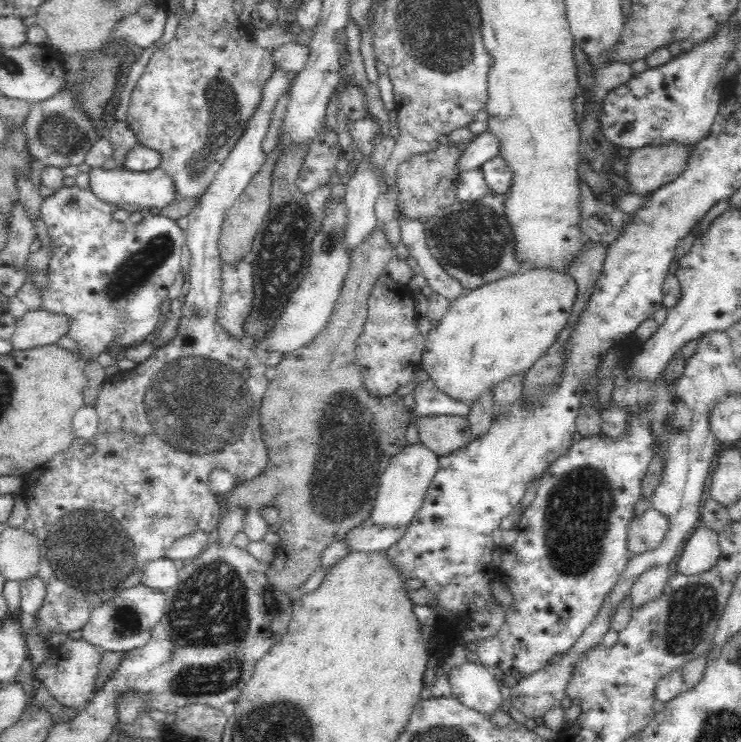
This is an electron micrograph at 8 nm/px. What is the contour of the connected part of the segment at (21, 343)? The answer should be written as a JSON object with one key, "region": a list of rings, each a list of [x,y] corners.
{"region":[[[40,308],[27,311],[16,321],[10,342],[16,350],[31,349],[58,342],[60,338],[67,336],[68,330],[70,330],[68,315]]]}

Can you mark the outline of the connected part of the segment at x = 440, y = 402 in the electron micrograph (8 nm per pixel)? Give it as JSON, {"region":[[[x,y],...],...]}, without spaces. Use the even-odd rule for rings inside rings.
{"region":[[[430,379],[418,383],[412,390],[412,396],[414,397],[412,415],[415,417],[452,414],[467,418],[471,408],[470,405],[450,400],[444,395],[444,392],[436,389],[434,382]]]}

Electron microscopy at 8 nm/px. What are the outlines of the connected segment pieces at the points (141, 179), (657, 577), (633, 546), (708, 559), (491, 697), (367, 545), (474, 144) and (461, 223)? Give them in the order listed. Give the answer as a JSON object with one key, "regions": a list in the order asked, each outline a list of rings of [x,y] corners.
{"regions":[[[[96,167],[88,171],[88,176],[90,183],[88,184],[88,189],[100,200],[113,205],[128,208],[133,206],[140,208],[158,206],[158,208],[162,209],[164,206],[170,204],[172,200],[178,199],[176,193],[174,193],[172,179],[158,167],[148,172],[134,172],[122,167],[114,167],[111,169]]],[[[669,563],[650,565],[643,570],[631,586],[632,607],[656,598],[664,590],[668,578],[670,578]]],[[[650,504],[639,518],[628,525],[627,542],[630,556],[656,550],[670,531],[670,520]]],[[[699,524],[685,543],[676,572],[693,576],[704,574],[716,566],[720,554],[719,535]]],[[[464,662],[449,674],[452,698],[480,714],[494,714],[505,702],[491,668]]],[[[367,519],[360,526],[352,528],[341,541],[349,553],[379,552],[385,551],[395,540],[402,538],[404,532],[406,527],[380,528]]],[[[482,132],[462,147],[461,155],[457,158],[455,170],[463,173],[468,170],[476,170],[479,166],[494,158],[499,151],[499,142],[489,132]]],[[[490,192],[474,202],[456,201],[450,206],[440,209],[424,224],[430,252],[452,278],[462,283],[465,290],[478,288],[483,284],[518,274],[523,270],[521,262],[516,262],[515,256],[513,256],[515,240],[510,230],[511,225],[507,223],[503,215],[505,209],[503,208],[504,199],[505,194],[500,195]]]]}

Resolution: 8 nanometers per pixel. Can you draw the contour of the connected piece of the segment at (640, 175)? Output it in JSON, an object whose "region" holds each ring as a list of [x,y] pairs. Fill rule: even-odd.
{"region":[[[676,141],[632,149],[628,157],[628,174],[624,174],[634,189],[632,194],[652,193],[661,188],[663,184],[678,178],[680,172],[686,170],[692,150],[695,150],[695,147],[690,143],[678,143]]]}

